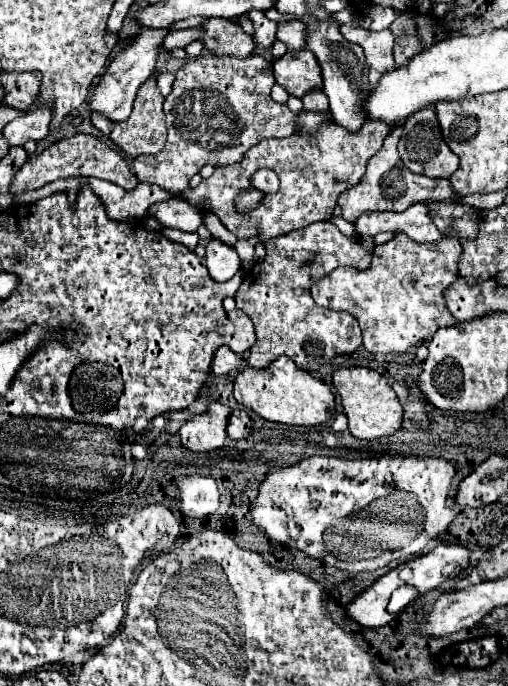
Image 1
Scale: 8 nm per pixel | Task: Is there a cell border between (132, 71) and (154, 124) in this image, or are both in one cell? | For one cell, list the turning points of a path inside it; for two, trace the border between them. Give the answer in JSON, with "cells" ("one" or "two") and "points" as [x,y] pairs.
{"cells":"two","points":[[93,113],[100,113],[112,122],[127,120],[130,117],[140,86],[145,84],[151,75],[155,74]]}

